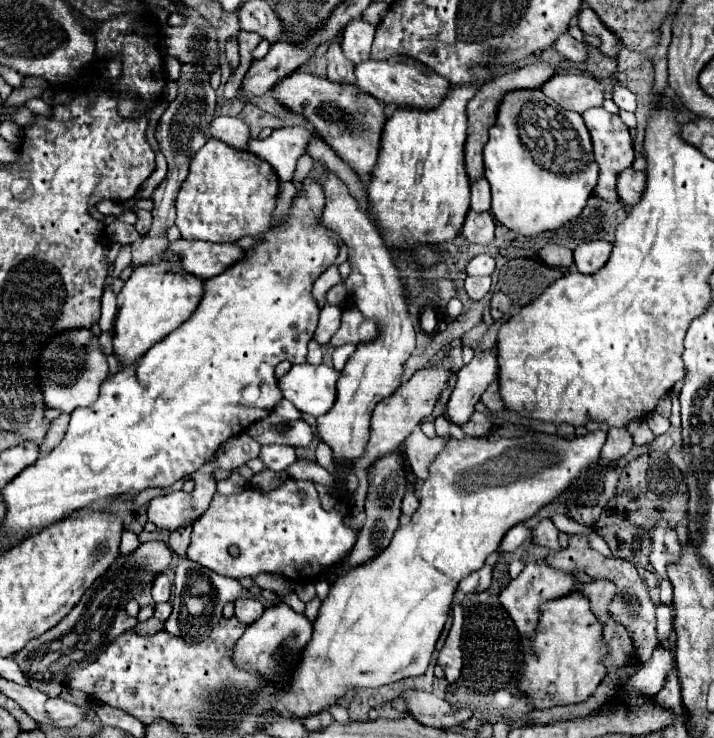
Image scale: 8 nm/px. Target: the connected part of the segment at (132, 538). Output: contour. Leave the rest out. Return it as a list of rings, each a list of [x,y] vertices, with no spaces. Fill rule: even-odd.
[[[125,530],[124,534],[122,534],[122,544],[120,544],[120,552],[122,552],[122,554],[130,554],[130,552],[134,552],[134,550],[138,548],[138,544],[140,544],[138,536],[136,536],[134,532],[130,532],[130,530]]]

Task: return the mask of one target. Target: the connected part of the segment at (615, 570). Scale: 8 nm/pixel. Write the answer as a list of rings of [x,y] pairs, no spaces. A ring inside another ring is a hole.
[[[570,536],[570,544],[564,550],[558,552],[550,552],[546,556],[548,564],[552,564],[558,570],[566,570],[566,572],[584,572],[590,578],[604,578],[604,580],[612,580],[618,586],[616,592],[616,604],[610,604],[610,612],[612,616],[616,616],[616,620],[620,620],[620,624],[624,624],[630,632],[630,636],[634,638],[636,650],[638,650],[638,660],[646,662],[652,656],[652,650],[658,646],[656,640],[656,606],[650,600],[648,594],[648,586],[646,582],[642,582],[642,578],[638,576],[638,570],[634,568],[632,562],[628,560],[620,560],[620,558],[606,558],[600,552],[588,548],[584,538],[578,536]]]

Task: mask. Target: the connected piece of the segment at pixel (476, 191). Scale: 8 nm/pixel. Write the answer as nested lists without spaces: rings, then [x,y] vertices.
[[[482,176],[472,182],[472,210],[476,212],[488,212],[490,210],[490,186],[488,180]]]

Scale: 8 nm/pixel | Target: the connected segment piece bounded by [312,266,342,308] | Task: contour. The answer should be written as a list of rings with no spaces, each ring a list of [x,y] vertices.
[[[330,266],[326,272],[322,273],[318,280],[314,282],[314,298],[318,300],[318,306],[322,308],[324,306],[324,294],[334,286],[334,284],[340,284],[342,282],[342,274],[338,272],[338,266]]]

